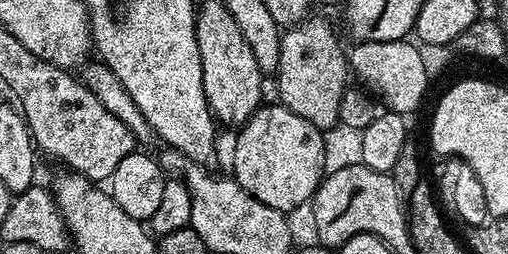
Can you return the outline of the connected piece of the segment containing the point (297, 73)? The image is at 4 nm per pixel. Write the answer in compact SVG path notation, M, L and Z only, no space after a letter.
M307 17L296 26L289 27L282 35L278 78L277 101L288 107L296 116L304 116L308 124L329 132L339 125L340 100L348 88L348 54L338 43L334 30L322 18Z

